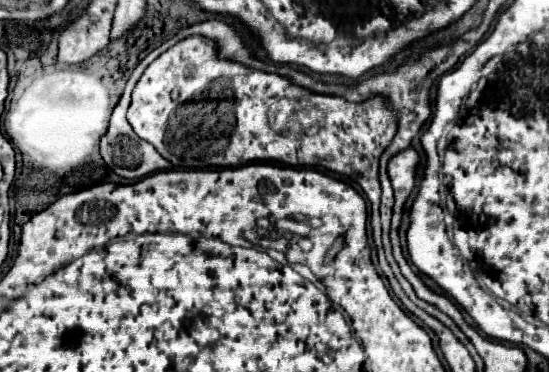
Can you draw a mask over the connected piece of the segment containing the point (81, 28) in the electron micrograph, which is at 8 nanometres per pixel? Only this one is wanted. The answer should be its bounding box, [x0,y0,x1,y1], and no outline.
[58,16,110,64]

